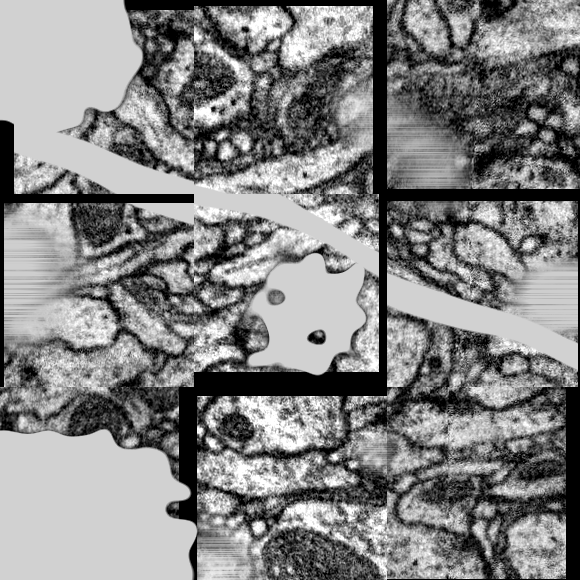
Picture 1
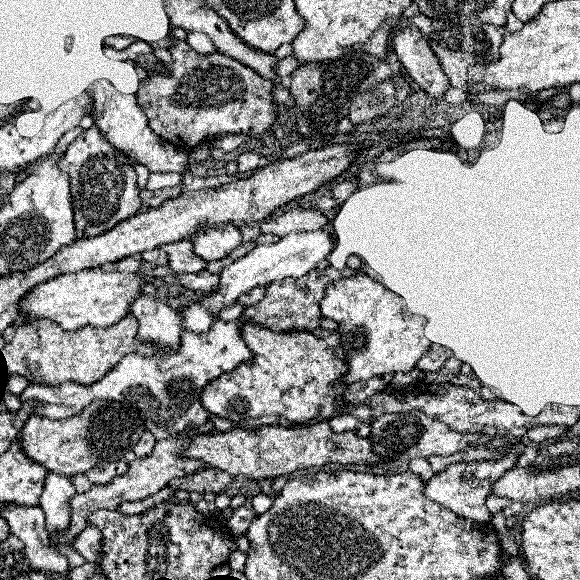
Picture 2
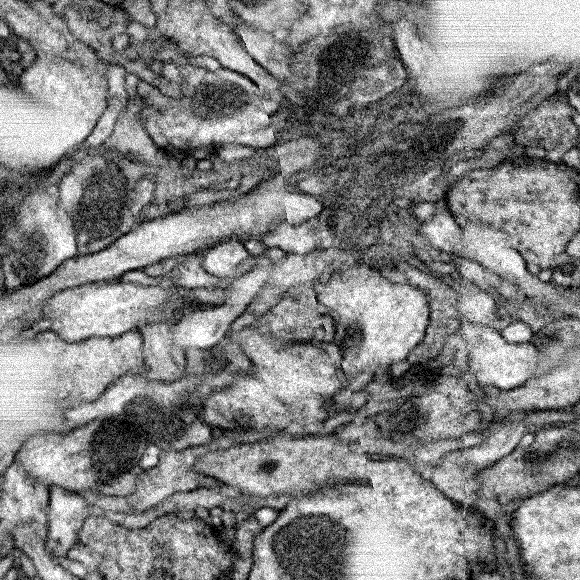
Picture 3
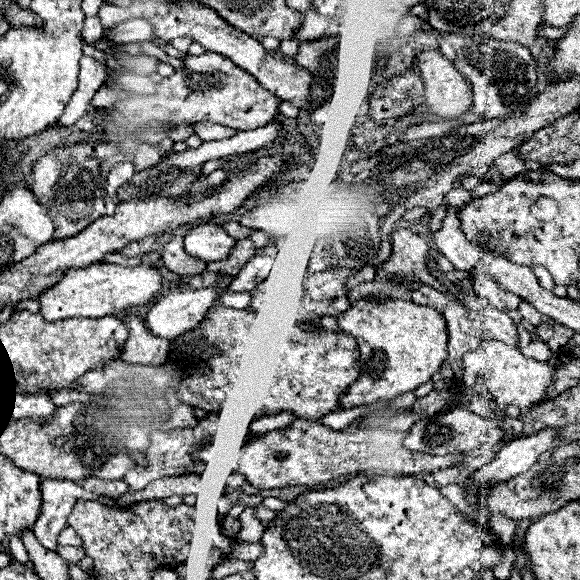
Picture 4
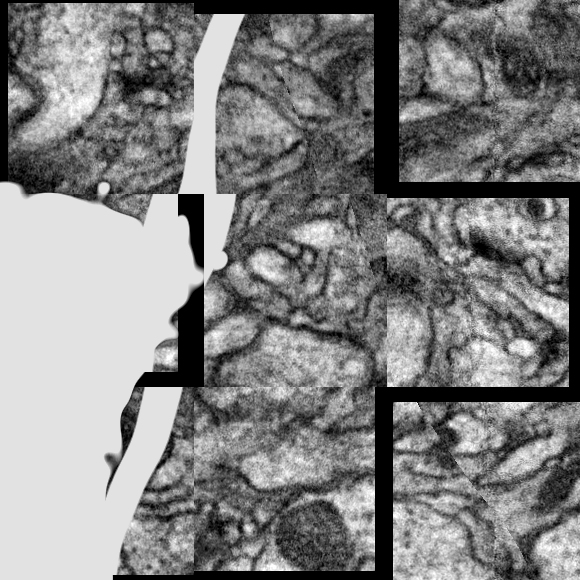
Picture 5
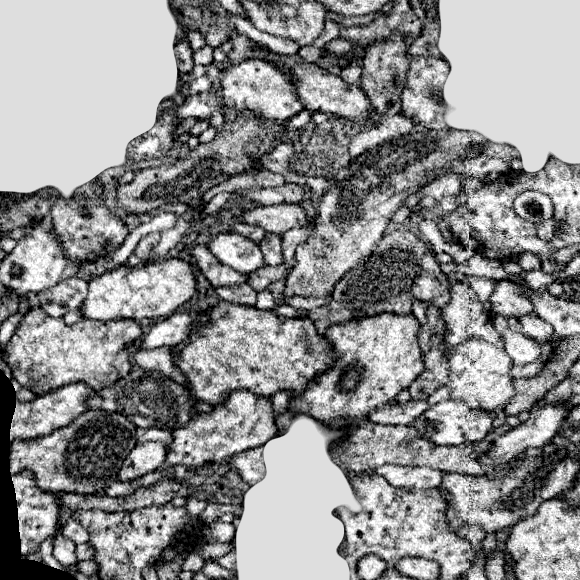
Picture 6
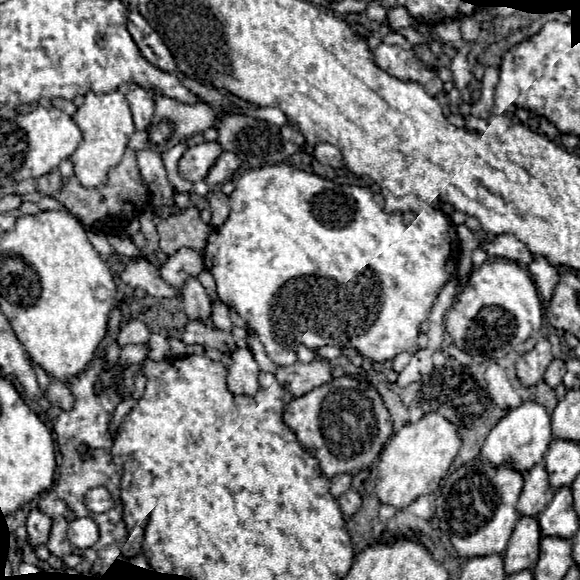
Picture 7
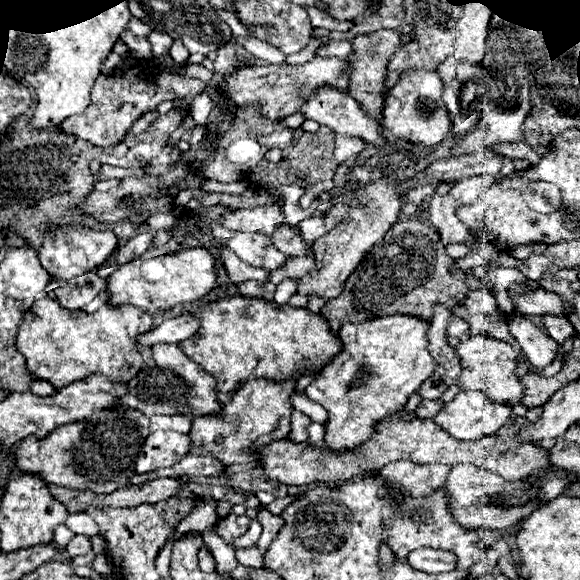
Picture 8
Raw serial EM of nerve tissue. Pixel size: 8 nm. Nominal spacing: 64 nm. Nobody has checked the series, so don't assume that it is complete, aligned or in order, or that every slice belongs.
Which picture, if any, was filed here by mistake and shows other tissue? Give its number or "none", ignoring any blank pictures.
7

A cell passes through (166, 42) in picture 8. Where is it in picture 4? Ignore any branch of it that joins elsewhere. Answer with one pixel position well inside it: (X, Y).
(135, 31)

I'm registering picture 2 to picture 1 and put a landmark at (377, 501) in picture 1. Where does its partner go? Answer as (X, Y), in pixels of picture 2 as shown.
(381, 473)

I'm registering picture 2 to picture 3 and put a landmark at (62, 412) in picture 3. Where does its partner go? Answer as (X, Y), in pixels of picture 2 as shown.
(58, 398)

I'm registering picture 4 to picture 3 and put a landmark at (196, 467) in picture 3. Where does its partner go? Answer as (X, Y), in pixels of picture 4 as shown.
(182, 451)

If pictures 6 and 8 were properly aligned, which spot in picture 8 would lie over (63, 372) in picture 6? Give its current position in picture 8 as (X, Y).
(77, 365)

